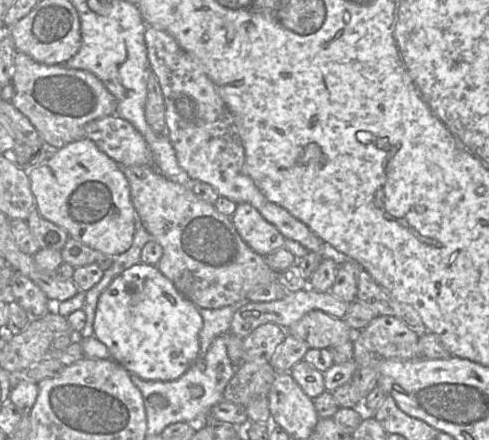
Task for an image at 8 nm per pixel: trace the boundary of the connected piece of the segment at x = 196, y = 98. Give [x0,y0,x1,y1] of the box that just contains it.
[144,26,323,255]

